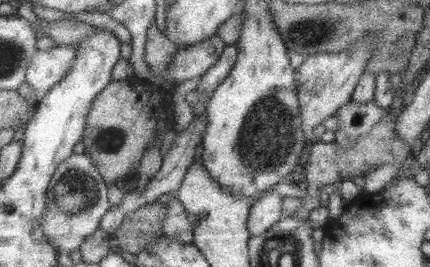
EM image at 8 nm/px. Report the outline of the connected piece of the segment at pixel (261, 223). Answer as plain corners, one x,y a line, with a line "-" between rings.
266,194
251,205
246,229
250,236
257,236
265,233
271,225
281,219
282,198
274,194

